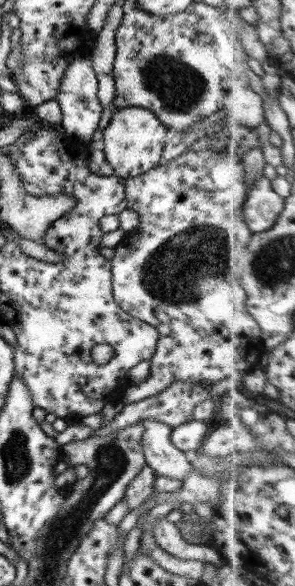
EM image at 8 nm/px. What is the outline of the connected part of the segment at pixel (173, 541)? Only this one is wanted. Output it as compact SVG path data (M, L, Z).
M162 519L152 521L152 539L165 553L180 560L211 562L218 567L226 566L222 553L207 545L191 545L178 533L177 524Z

